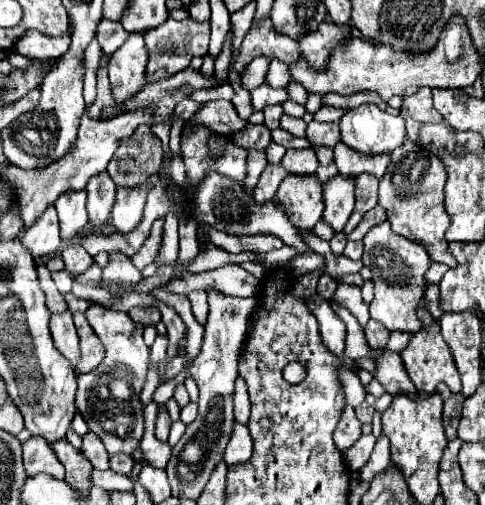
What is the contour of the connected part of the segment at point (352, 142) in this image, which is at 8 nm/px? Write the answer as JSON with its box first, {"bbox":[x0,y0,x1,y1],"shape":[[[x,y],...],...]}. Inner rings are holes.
{"bbox":[340,104,406,154],"shape":[[[362,104],[340,118],[340,132],[342,142],[352,150],[382,154],[404,144],[406,122],[402,116],[392,116],[376,104]]]}

